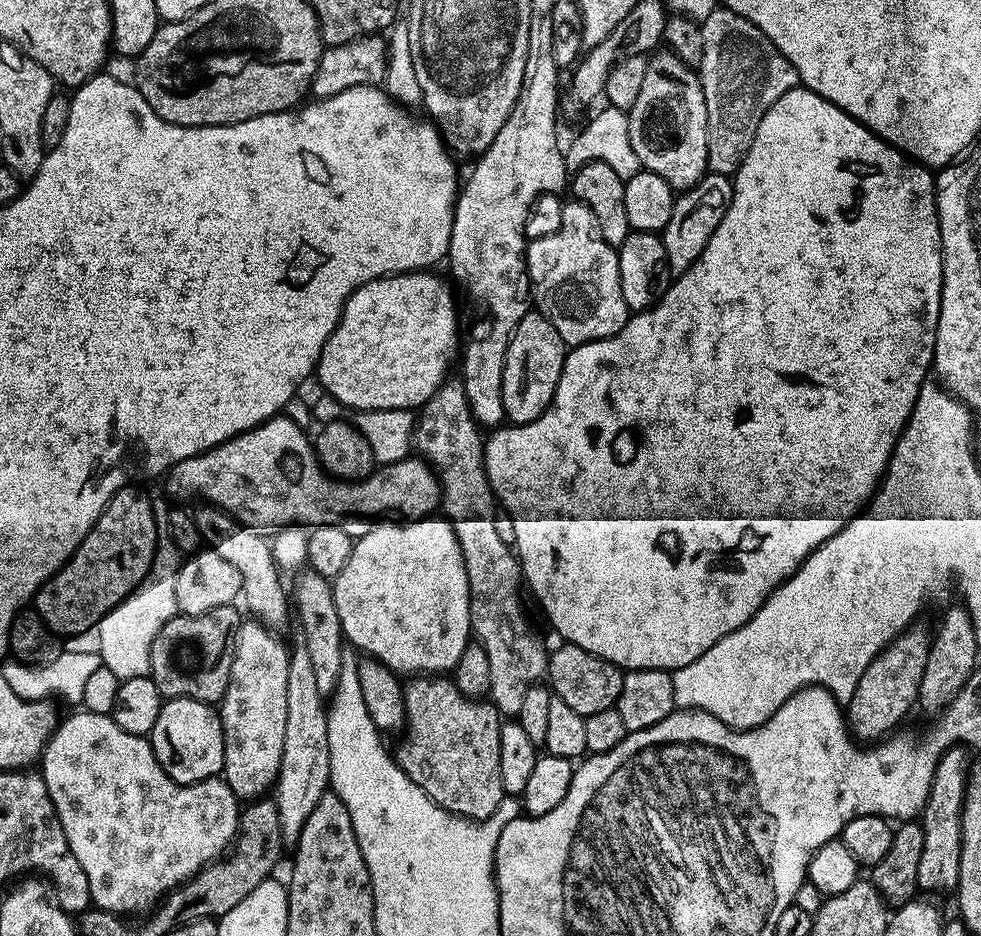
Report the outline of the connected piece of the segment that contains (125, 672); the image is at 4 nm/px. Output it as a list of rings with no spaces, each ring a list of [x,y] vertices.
[[[163,514],[156,518],[157,542],[155,558],[152,559],[151,569],[144,576],[138,587],[126,597],[118,607],[114,607],[100,620],[97,628],[99,630],[99,648],[103,667],[108,668],[116,677],[117,681],[129,680],[130,678],[144,677],[150,674],[150,646],[158,631],[177,615],[177,600],[174,598],[174,583],[177,571],[182,563],[182,554],[172,542],[166,538],[166,518]]]

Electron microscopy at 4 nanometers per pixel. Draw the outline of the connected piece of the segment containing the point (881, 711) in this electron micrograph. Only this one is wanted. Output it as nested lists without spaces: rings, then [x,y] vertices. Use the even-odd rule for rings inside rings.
[[[913,626],[900,633],[892,643],[876,655],[874,662],[866,666],[866,674],[858,682],[854,694],[846,701],[846,723],[848,731],[857,741],[880,742],[893,735],[896,728],[908,716],[911,708],[917,707],[922,686],[922,673],[926,671],[926,658],[932,649],[932,636],[924,628]]]

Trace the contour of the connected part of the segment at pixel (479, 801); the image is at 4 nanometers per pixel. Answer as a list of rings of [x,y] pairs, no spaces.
[[[412,678],[409,684],[405,683],[402,688],[402,697],[404,699],[404,719],[406,727],[403,729],[404,745],[397,752],[394,752],[394,759],[400,765],[405,774],[414,781],[426,795],[432,797],[435,804],[445,808],[451,812],[453,816],[463,816],[465,820],[485,820],[490,818],[490,814],[494,814],[494,810],[498,810],[498,806],[506,798],[502,780],[500,778],[500,767],[498,766],[498,750],[500,749],[500,725],[502,717],[491,703],[476,701],[462,695],[454,685],[453,681],[448,678]]]

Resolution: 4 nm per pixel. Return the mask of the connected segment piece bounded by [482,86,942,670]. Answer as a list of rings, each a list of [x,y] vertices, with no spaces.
[[[797,86],[791,88],[786,94],[782,94],[782,98],[778,98],[778,102],[770,106],[762,122],[758,122],[754,142],[732,180],[732,201],[728,203],[722,222],[718,222],[718,230],[710,234],[710,242],[706,242],[706,250],[702,250],[700,257],[682,275],[675,277],[669,283],[658,303],[646,309],[645,312],[629,315],[622,330],[618,330],[616,336],[607,336],[605,340],[591,340],[589,344],[575,345],[564,357],[562,374],[556,393],[552,395],[551,404],[537,420],[531,420],[528,424],[507,426],[508,428],[501,427],[489,435],[493,435],[489,440],[487,437],[483,441],[484,473],[488,476],[488,485],[491,486],[492,495],[498,501],[499,507],[501,504],[512,519],[512,536],[516,539],[514,552],[519,560],[523,583],[527,587],[528,584],[532,587],[537,602],[544,607],[544,612],[548,615],[549,622],[556,627],[557,634],[565,636],[563,639],[567,643],[575,644],[591,656],[607,660],[621,670],[638,668],[675,670],[694,662],[699,656],[706,654],[706,650],[710,650],[710,646],[718,643],[723,636],[728,636],[743,626],[761,608],[769,594],[799,570],[804,559],[814,549],[830,538],[834,538],[834,534],[838,534],[838,530],[846,527],[852,517],[873,499],[888,467],[888,460],[892,457],[892,451],[896,449],[898,438],[904,431],[904,427],[908,425],[920,388],[930,376],[938,330],[941,290],[942,250],[940,249],[940,223],[936,217],[936,182],[933,173],[911,156],[904,155],[899,148],[887,144],[881,136],[875,136],[866,125],[860,124],[853,116],[846,114],[826,98],[814,94],[809,88]]]

